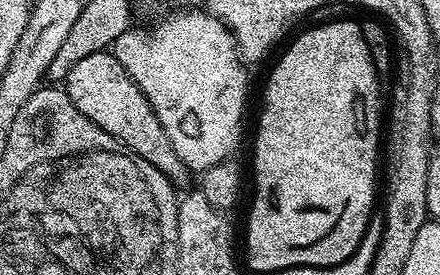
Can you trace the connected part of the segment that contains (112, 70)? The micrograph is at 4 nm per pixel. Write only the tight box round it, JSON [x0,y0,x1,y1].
[64,50,184,180]

